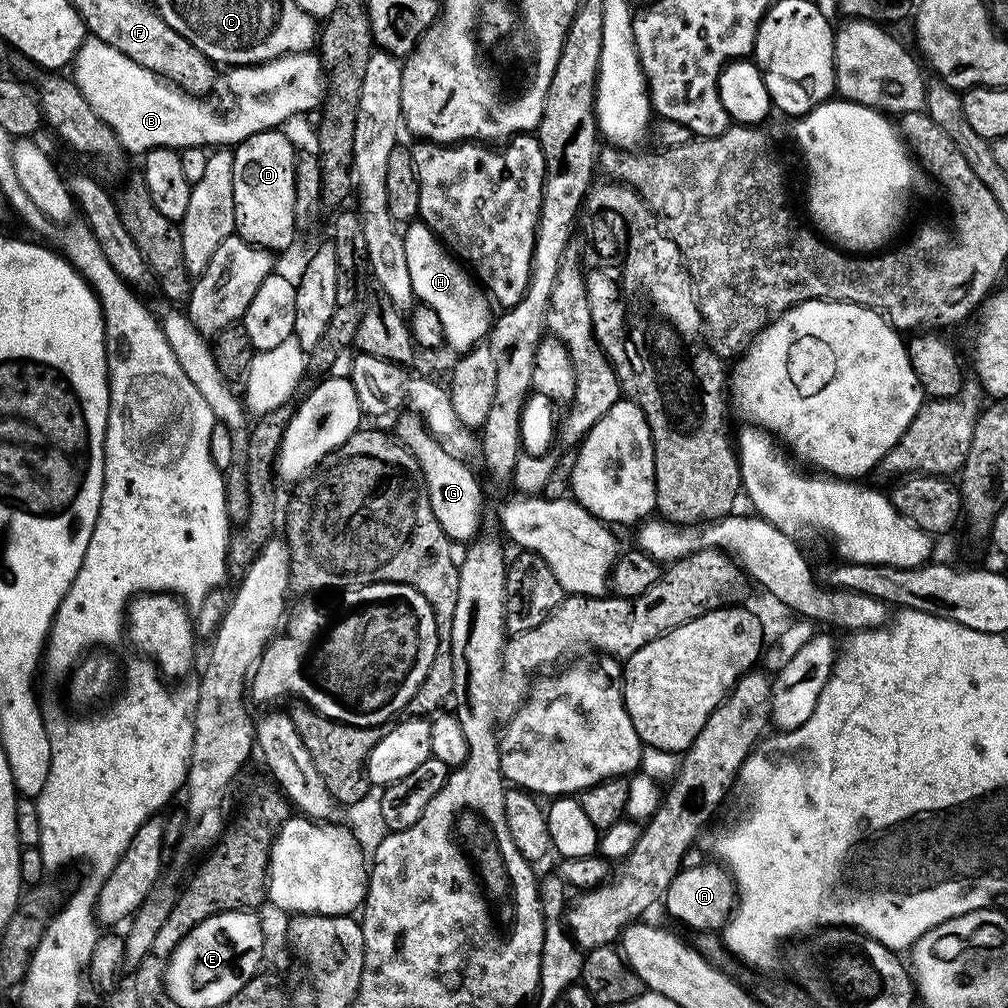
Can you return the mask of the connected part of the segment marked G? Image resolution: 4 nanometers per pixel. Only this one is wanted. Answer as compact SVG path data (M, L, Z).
M406 410L406 413L400 415L394 432L403 447L419 463L434 518L438 519L439 525L444 528L444 533L456 542L471 541L479 533L482 492L471 470L463 463L465 461L435 436L415 411Z

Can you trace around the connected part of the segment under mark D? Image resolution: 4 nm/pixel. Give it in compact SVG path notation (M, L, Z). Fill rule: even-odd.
M265 130L231 149L232 201L235 231L258 248L277 250L292 240L295 218L295 166L297 151L280 130Z

